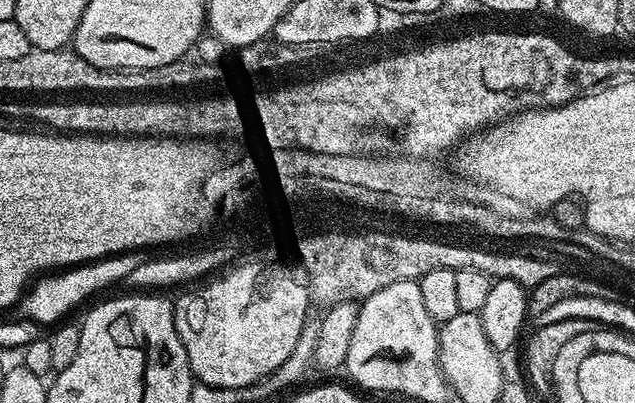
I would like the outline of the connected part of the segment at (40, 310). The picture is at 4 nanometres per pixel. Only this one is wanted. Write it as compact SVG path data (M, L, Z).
M128 250L102 260L88 262L84 265L66 269L60 272L40 277L19 303L22 317L32 323L52 324L58 323L69 310L79 305L83 300L93 294L113 285L115 282L124 281L132 270L141 266L149 259L148 253L143 250Z

